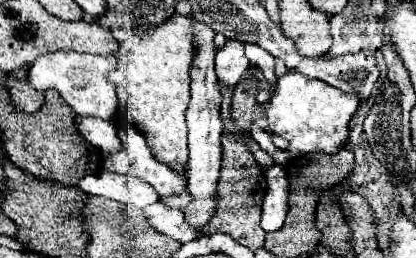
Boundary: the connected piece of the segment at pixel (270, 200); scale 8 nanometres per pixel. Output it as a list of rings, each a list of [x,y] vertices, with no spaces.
[[[273,166],[267,172],[267,194],[263,198],[261,226],[265,232],[273,232],[283,228],[287,216],[287,196],[289,196],[289,180],[283,166]]]

